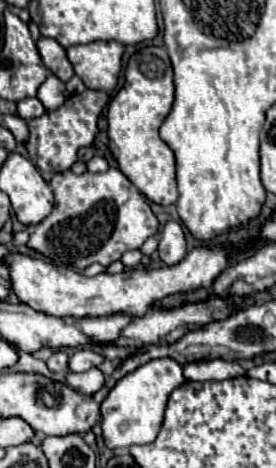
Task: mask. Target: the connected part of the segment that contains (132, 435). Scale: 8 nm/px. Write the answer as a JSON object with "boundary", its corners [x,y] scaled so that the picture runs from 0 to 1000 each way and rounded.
{"boundary":[[[627,765],[540,769],[533,778],[446,803],[388,842],[388,850],[366,859],[359,906],[366,906],[366,932],[373,932],[380,953],[417,962],[417,957],[467,957],[482,949],[554,944],[591,902],[605,850],[663,816],[670,816],[663,791]]]}

